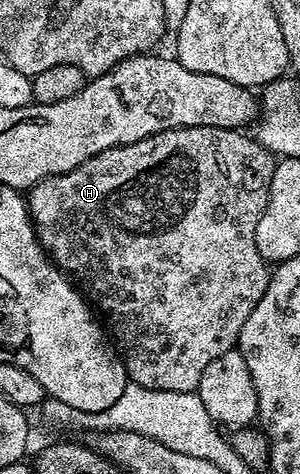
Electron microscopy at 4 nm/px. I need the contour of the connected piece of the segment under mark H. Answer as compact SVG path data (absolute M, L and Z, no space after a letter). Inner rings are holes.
M209 126L165 130L149 138L141 138L141 142L122 144L105 150L81 162L81 166L73 170L37 182L26 193L27 210L35 224L35 233L39 235L39 241L48 256L63 273L77 282L80 289L92 288L99 295L98 311L107 315L106 323L109 325L110 335L121 353L123 365L127 367L130 383L140 384L149 390L195 392L201 382L201 374L205 374L205 366L209 366L213 358L221 358L221 354L232 351L238 345L245 318L249 318L253 306L257 306L257 302L261 302L261 294L265 294L265 286L269 282L272 269L261 250L257 250L255 231L267 205L269 186L277 160L268 148L261 146L250 135L243 135L247 134L233 128Z

